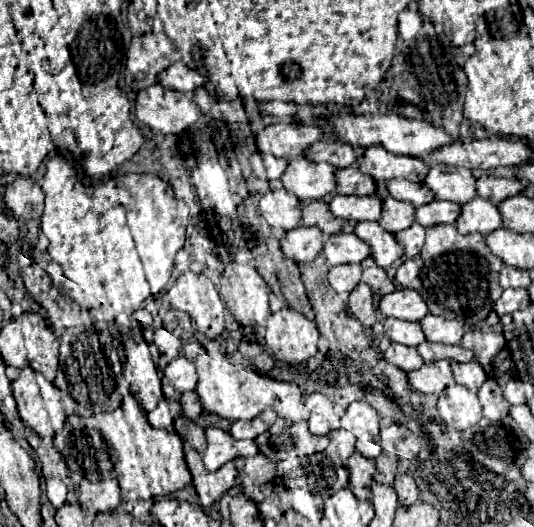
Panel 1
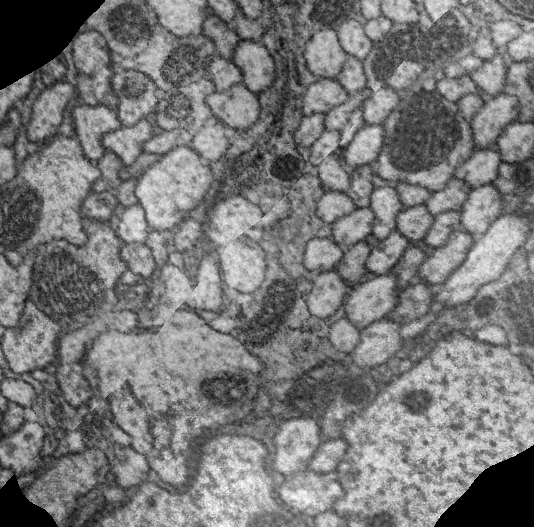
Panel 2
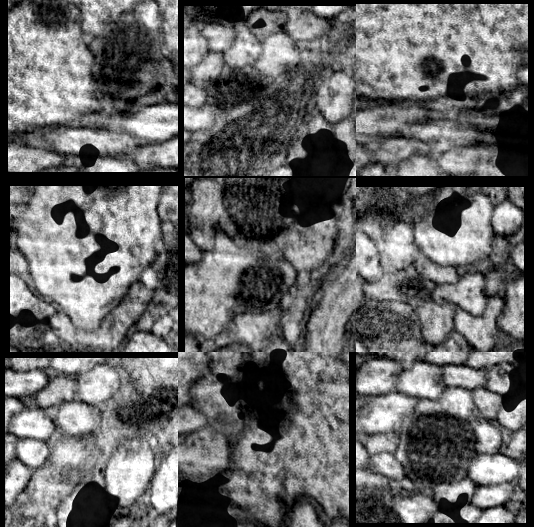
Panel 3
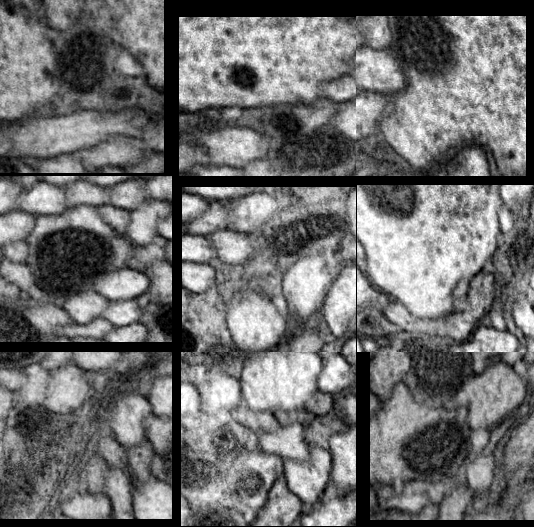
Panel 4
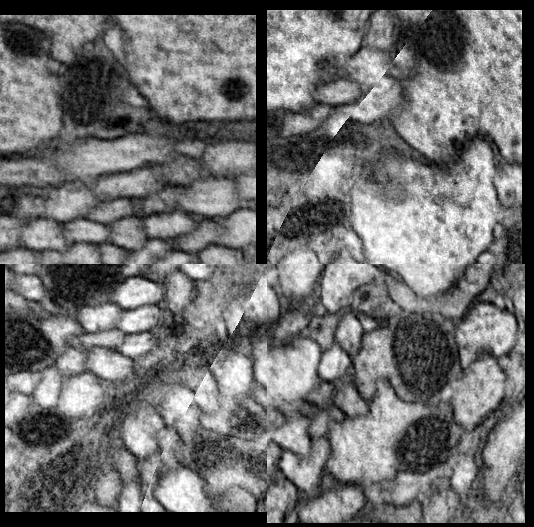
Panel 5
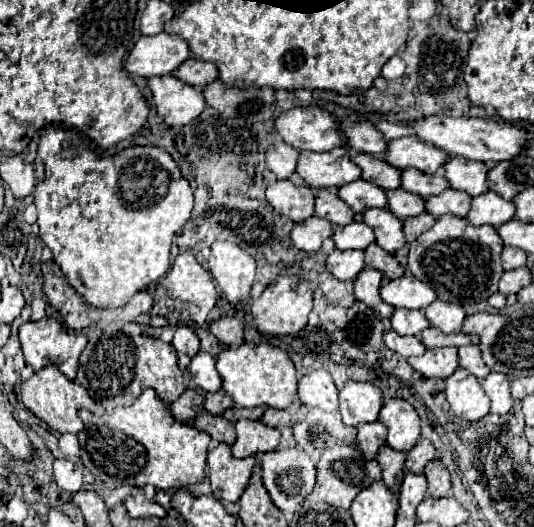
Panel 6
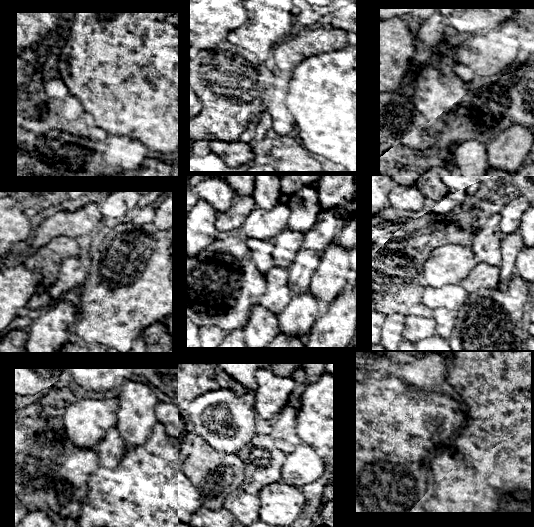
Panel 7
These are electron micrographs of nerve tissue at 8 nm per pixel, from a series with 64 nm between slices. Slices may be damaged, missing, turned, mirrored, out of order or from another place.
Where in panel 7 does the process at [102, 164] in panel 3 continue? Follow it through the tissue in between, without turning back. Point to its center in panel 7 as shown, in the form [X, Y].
[298, 315]

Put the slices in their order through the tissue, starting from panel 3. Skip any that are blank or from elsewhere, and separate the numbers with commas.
3, 1, 5, 2, 4, 6, 7

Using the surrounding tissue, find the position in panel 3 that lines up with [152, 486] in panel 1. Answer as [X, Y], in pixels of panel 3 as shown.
[196, 320]

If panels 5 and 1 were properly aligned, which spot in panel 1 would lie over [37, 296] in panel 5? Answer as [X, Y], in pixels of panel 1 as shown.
[508, 308]

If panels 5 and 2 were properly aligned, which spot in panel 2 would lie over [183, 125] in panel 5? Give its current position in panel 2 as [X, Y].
[430, 344]

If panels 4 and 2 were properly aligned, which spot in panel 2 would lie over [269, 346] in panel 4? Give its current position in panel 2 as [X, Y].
[214, 217]

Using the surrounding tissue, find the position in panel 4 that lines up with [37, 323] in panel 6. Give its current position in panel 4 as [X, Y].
[497, 332]

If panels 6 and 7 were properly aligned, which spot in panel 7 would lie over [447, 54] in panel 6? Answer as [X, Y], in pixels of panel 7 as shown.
[74, 159]

